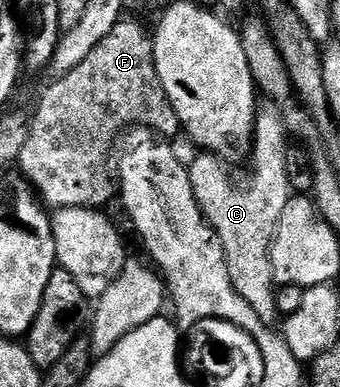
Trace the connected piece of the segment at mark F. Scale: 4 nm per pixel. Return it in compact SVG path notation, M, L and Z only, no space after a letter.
M118 22L107 36L103 36L103 40L99 40L99 44L95 44L93 51L87 55L87 60L83 60L83 64L79 64L79 68L60 75L53 81L57 82L46 88L37 111L32 111L27 144L23 144L19 167L21 166L20 173L37 197L54 211L76 206L105 208L112 198L114 201L118 197L119 186L111 177L109 153L130 128L154 131L165 140L173 140L169 138L182 133L179 116L163 88L155 66L150 31L145 31L137 22Z

